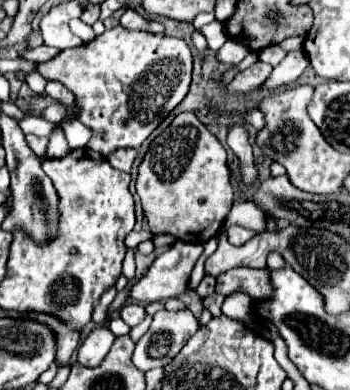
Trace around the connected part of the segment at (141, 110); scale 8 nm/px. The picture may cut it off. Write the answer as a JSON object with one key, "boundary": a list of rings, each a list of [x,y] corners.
{"boundary":[[[118,26],[102,32],[88,44],[62,50],[56,58],[42,62],[38,72],[46,80],[58,80],[70,92],[74,92],[74,106],[80,108],[78,120],[92,130],[88,148],[108,156],[118,148],[138,148],[152,134],[152,130],[182,102],[192,74],[188,72],[188,66],[192,66],[192,54],[184,40],[150,32],[126,32],[126,28]]]}

